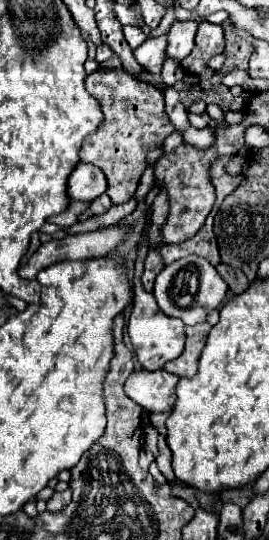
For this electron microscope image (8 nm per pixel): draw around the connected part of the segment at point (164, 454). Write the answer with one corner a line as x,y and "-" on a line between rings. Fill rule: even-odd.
159,434
158,437
158,450
159,456
155,458
155,462
157,462
159,470
161,470
161,474
163,474
167,480
173,480
173,484
177,484
177,486
181,486
181,488
187,488
183,482
177,482
177,480
173,478
173,470
171,470
171,450
169,450
163,434

